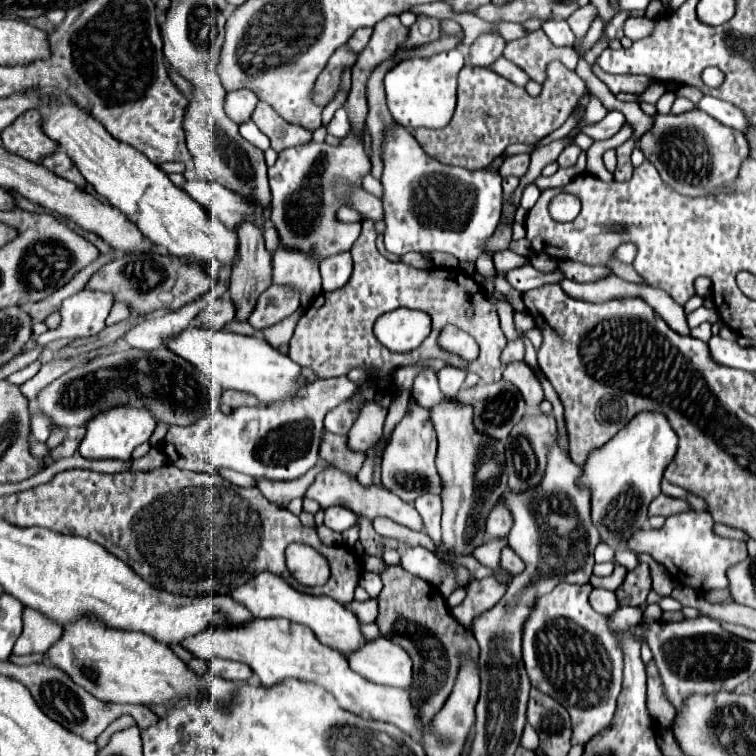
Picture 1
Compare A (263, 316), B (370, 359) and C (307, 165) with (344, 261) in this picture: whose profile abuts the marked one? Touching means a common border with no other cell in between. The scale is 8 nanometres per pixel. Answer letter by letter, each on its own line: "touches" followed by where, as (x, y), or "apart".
A: apart
B: touches (350, 275)
C: touches (335, 254)

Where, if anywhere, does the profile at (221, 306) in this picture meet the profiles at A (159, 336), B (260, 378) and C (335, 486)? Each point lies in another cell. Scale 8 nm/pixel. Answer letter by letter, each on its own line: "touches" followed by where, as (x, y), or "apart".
A: touches (207, 305)
B: touches (208, 327)
C: apart

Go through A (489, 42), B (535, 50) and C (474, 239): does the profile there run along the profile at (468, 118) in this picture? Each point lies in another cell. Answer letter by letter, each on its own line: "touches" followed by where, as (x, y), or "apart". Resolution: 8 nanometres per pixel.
A: touches (478, 66)
B: touches (557, 62)
C: touches (438, 159)

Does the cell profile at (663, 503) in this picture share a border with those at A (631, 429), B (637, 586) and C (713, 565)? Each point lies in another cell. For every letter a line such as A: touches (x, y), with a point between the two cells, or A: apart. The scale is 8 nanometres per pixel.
A: touches (650, 504)
B: apart
C: touches (678, 513)

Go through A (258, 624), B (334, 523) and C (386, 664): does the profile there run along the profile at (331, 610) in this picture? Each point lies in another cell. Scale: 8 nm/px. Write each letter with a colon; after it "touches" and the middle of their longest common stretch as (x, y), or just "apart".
A: touches (306, 627)
B: apart
C: touches (357, 647)

